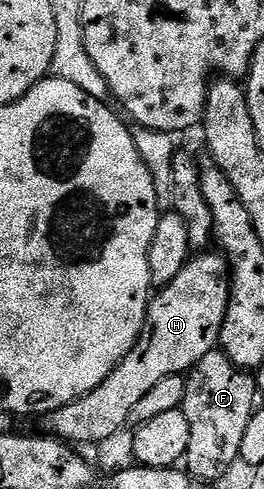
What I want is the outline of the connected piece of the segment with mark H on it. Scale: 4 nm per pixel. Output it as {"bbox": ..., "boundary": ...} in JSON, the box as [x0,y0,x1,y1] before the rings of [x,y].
{"bbox":[46,252,230,444],"boundary":[[[200,252],[189,257],[182,272],[178,272],[178,276],[174,276],[174,280],[170,280],[170,284],[159,287],[151,295],[148,303],[148,315],[144,321],[142,332],[138,336],[134,348],[130,348],[130,352],[117,364],[114,372],[110,372],[110,376],[106,376],[106,380],[102,380],[102,384],[98,388],[94,388],[94,392],[90,392],[47,415],[46,422],[52,425],[51,433],[70,444],[81,442],[99,444],[108,437],[114,436],[119,430],[124,430],[128,426],[131,410],[138,404],[138,400],[142,400],[142,396],[146,396],[146,392],[150,392],[150,388],[154,388],[154,384],[166,380],[166,376],[187,375],[192,366],[198,364],[198,360],[202,360],[202,356],[206,356],[206,352],[217,349],[225,310],[228,307],[229,278],[230,271],[223,254]]]}

